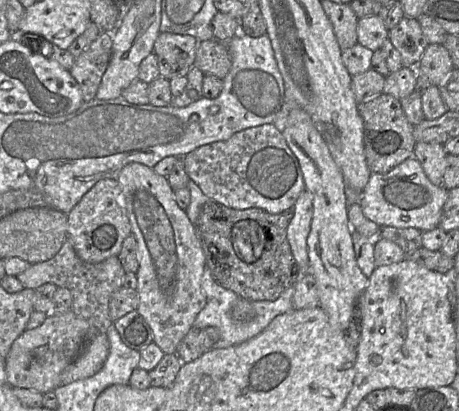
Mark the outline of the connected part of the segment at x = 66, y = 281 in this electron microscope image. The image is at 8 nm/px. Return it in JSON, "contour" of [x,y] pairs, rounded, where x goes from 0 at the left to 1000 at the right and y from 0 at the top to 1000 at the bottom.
{"contour":[[[146,582],[120,623],[96,637],[68,642],[37,676],[57,703],[76,706],[96,691],[118,691],[148,703],[157,715],[155,754],[190,779],[207,805],[231,808],[246,788],[237,766],[240,725],[268,696],[272,667],[257,623],[242,623],[211,640],[187,637],[170,623],[157,589]]]}

